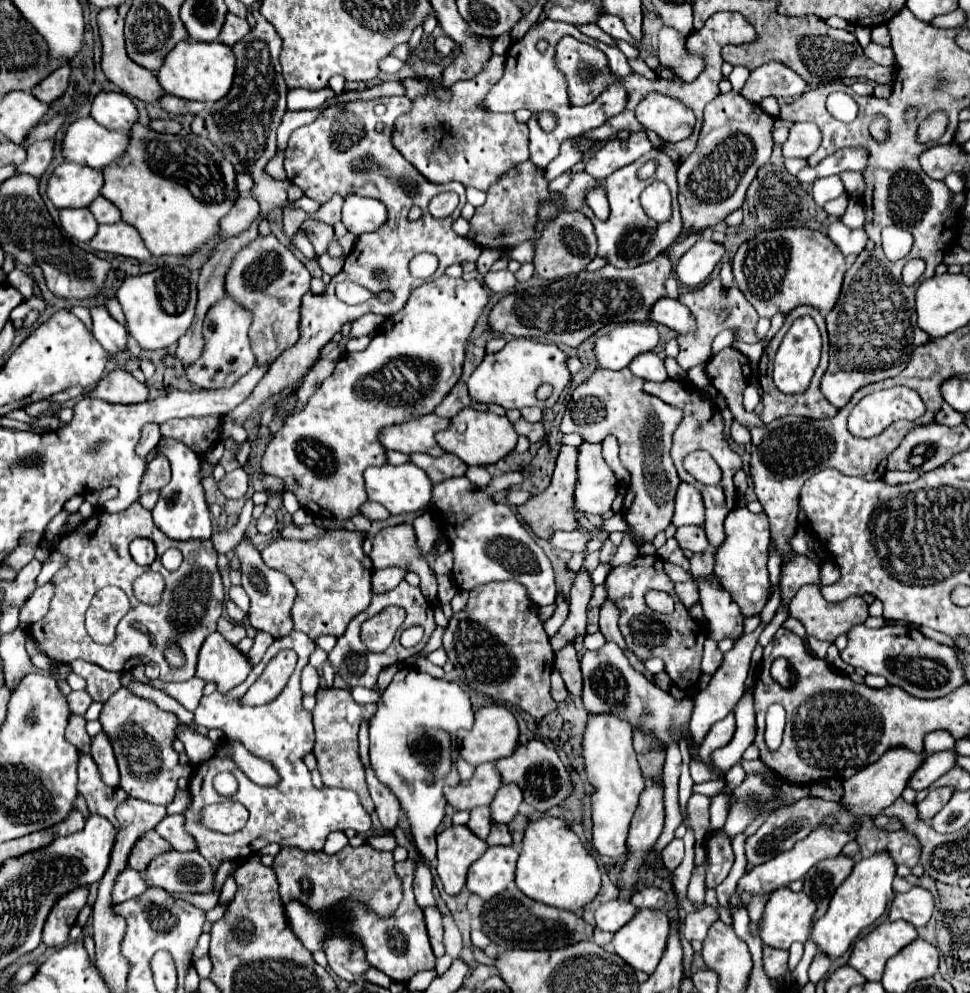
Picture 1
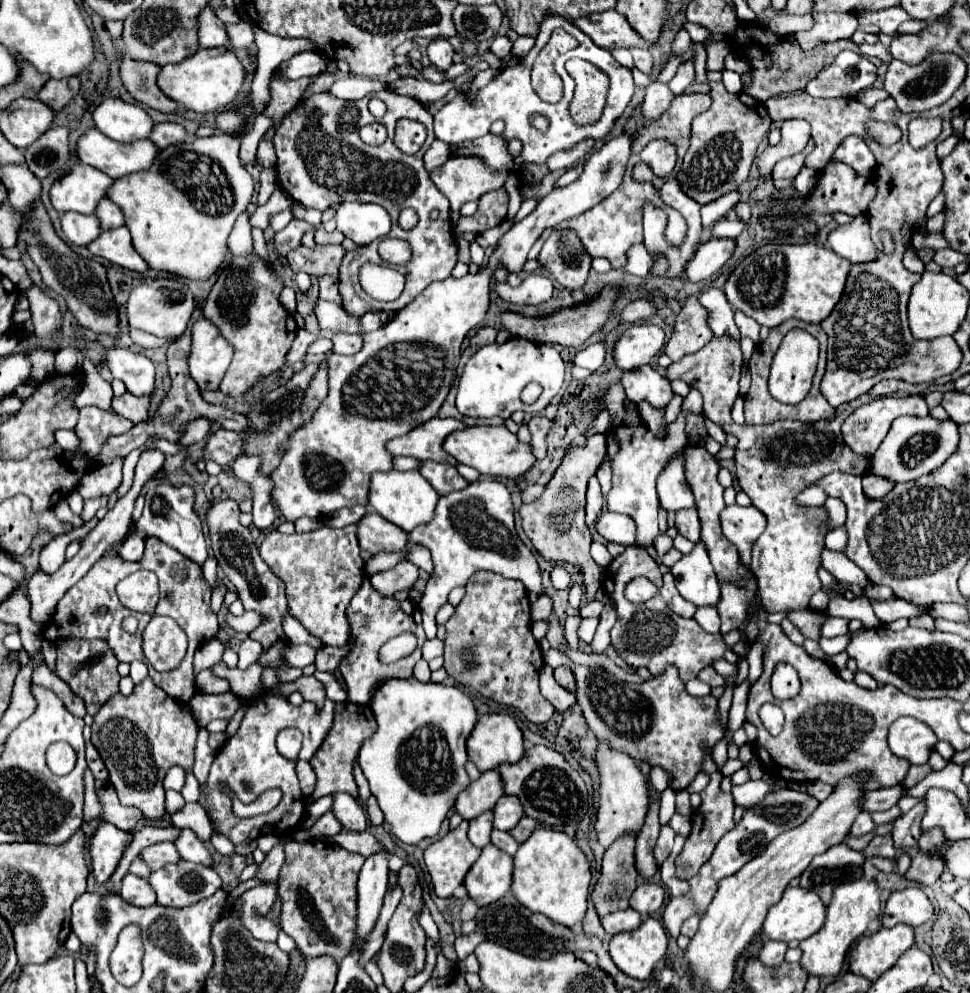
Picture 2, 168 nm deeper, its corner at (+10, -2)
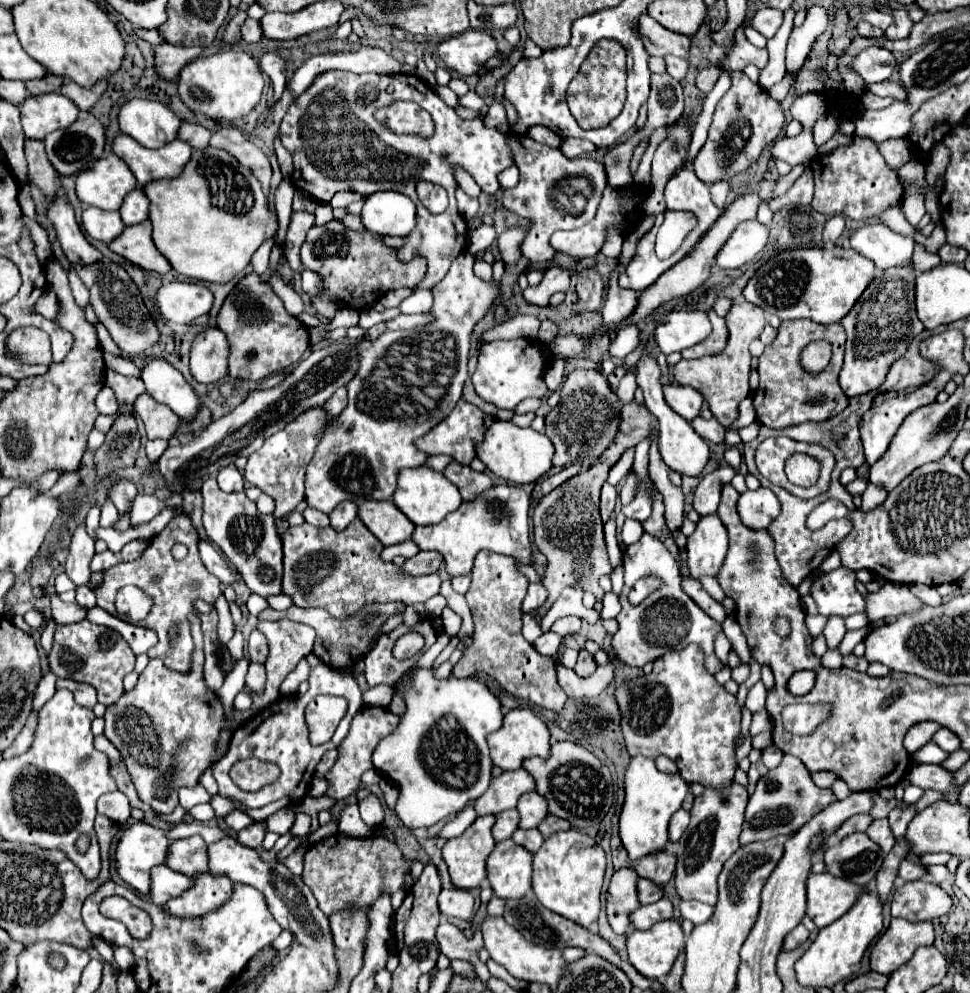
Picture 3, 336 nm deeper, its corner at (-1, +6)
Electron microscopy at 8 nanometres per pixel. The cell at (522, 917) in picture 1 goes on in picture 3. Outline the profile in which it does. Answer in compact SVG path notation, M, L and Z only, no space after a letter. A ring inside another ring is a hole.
M531 891L521 899L509 899L507 905L505 905L503 919L511 927L515 927L527 941L541 945L541 947L547 947L547 949L565 949L565 947L583 947L585 949L585 947L589 947L589 939L595 937L593 933L589 933L581 925L545 909Z

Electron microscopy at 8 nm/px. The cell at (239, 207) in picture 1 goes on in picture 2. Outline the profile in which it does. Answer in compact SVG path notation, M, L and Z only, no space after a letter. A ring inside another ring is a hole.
M242 213L234 225L234 231L230 233L228 239L230 251L232 255L250 255L254 251L252 247L252 235L250 235L250 223L248 223L248 215Z

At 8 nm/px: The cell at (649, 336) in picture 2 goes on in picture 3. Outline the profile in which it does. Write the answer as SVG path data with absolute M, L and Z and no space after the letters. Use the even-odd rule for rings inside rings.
M671 311L653 331L659 349L669 355L685 347L693 347L711 331L705 311Z

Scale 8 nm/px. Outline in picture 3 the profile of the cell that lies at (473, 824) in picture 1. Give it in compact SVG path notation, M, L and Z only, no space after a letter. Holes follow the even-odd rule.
M507 809L503 813L497 813L493 829L491 829L493 839L495 841L509 839L511 833L517 829L517 825L519 825L519 813L517 813L517 809Z

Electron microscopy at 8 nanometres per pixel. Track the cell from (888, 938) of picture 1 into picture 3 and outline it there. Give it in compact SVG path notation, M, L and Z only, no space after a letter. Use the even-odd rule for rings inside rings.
M891 919L891 925L871 949L871 969L889 975L897 967L907 963L915 949L921 945L933 945L931 921L911 923L905 919Z

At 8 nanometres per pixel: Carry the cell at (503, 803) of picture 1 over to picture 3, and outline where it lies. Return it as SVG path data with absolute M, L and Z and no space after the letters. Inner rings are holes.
M529 791L529 793L521 795L521 799L517 803L517 811L519 811L521 829L537 827L539 821L543 821L543 817L549 813L545 797L541 797L537 791Z

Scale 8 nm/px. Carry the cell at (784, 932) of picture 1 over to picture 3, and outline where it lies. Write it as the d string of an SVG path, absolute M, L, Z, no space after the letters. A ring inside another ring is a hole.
M829 873L809 875L807 879L807 911L805 915L821 929L845 915L863 887L851 885Z

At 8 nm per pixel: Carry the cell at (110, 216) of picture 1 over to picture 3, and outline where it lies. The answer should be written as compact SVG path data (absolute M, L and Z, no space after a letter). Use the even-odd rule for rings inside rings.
M139 187L133 189L125 197L119 213L121 213L121 219L125 225L137 225L137 223L145 221L147 213L149 213L149 201L147 201L143 189L139 189Z

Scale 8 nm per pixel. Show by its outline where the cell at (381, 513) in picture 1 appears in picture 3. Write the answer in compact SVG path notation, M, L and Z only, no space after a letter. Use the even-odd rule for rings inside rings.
M343 501L335 507L335 511L331 511L329 517L331 517L331 527L341 531L357 517L357 505L353 501Z

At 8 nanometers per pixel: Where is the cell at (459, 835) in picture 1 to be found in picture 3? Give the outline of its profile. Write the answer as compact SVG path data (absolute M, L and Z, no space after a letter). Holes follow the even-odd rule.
M481 815L475 819L463 835L453 837L443 847L443 859L449 867L449 875L455 887L473 889L485 879L485 859L495 847L491 837L493 815Z

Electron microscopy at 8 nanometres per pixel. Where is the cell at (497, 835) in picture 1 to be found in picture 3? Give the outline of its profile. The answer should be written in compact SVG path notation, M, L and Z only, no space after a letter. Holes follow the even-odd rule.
M517 829L513 833L513 839L515 839L517 845L525 847L531 853L535 853L541 847L541 843L543 843L543 835L537 833L537 829Z

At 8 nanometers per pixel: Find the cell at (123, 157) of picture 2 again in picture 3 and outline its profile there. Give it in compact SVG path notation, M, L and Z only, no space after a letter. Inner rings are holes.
M125 133L113 137L111 151L127 163L139 185L155 179L177 177L191 157L191 147L185 141L175 139L159 149L147 149Z

